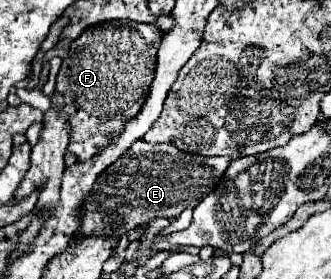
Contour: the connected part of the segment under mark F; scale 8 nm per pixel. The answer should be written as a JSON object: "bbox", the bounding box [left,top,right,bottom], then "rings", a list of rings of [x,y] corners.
{"bbox":[57,22,161,160],"rings":[[[105,22],[87,28],[79,38],[71,42],[69,56],[63,60],[57,74],[57,92],[63,94],[65,112],[69,116],[69,150],[77,154],[77,160],[89,160],[107,146],[107,134],[119,134],[123,124],[131,120],[147,98],[151,80],[155,76],[155,56],[161,44],[161,30],[155,24],[141,22]]]}

